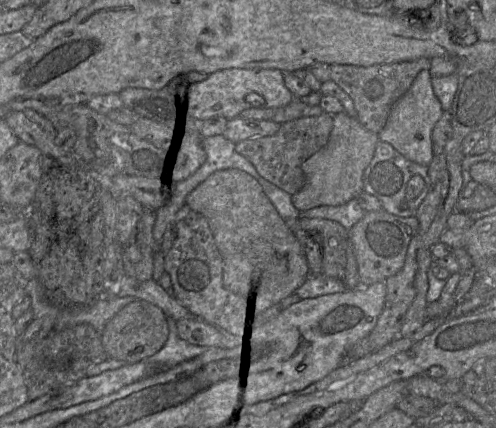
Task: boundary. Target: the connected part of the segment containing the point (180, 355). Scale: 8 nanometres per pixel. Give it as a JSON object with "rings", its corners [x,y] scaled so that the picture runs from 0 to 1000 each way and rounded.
{"rings":[[[337,741],[337,745],[341,783],[335,801],[317,825],[290,841],[300,853],[304,871],[345,860],[425,815],[387,806],[365,792],[357,771],[357,750],[343,741]]]}

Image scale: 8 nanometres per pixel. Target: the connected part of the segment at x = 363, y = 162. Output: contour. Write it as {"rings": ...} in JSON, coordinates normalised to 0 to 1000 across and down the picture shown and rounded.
{"rings":[[[696,262],[671,269],[671,299],[659,336],[609,381],[611,437],[589,456],[591,479],[605,493],[641,481],[681,481],[720,463],[734,442],[732,411],[762,334],[762,315],[734,299]]]}

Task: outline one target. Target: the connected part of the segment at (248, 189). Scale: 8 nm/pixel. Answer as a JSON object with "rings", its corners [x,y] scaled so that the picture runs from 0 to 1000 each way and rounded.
{"rings":[[[474,393],[433,400],[385,446],[375,479],[419,514],[450,607],[452,671],[498,699],[524,731],[565,720],[565,708],[621,652],[623,614],[591,530],[565,505],[526,430],[502,404]]]}

